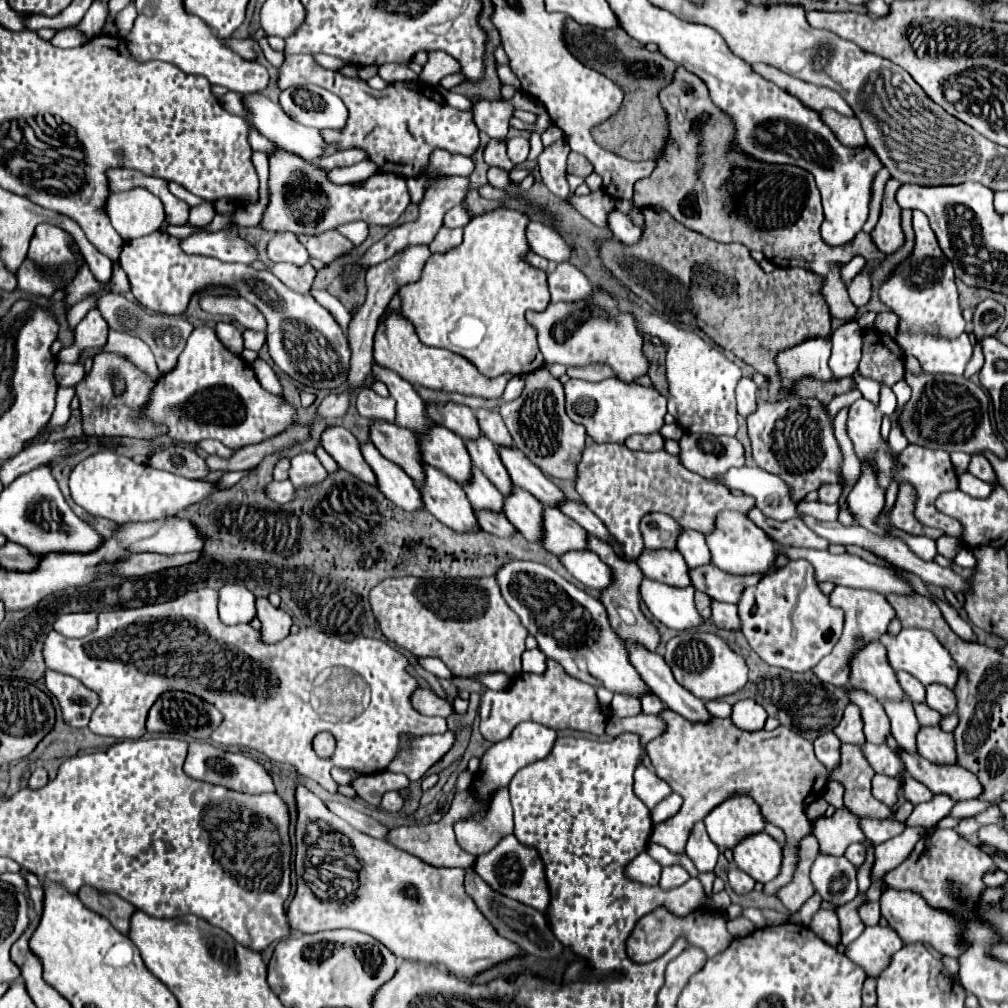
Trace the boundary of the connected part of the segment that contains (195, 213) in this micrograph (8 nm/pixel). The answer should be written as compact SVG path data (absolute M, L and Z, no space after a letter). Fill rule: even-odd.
M210 202L190 208L190 224L194 224L194 226L206 226L206 224L210 224L212 218L214 218L214 208Z

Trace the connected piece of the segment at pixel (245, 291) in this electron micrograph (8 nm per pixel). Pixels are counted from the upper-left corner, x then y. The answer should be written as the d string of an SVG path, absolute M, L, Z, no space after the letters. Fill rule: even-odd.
M164 230L130 240L120 254L120 266L128 274L134 298L160 314L182 316L190 304L192 294L210 286L224 286L234 290L240 298L254 304L268 322L266 344L274 364L290 378L312 388L334 390L346 382L350 348L340 326L332 314L320 306L310 294L298 294L284 286L270 270L254 270L244 264L230 264L212 260L208 256L192 256L180 248L180 238Z

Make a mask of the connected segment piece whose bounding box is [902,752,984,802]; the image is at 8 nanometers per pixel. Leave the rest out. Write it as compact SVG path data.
M902 752L902 762L912 778L928 786L934 794L950 796L954 802L976 800L980 798L980 792L984 792L982 784L966 768L938 766L922 756L910 756L906 752Z

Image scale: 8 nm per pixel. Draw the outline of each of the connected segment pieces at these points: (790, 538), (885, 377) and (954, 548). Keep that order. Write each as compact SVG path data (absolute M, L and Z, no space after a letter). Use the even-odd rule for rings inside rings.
M754 508L748 518L760 526L774 542L778 542L780 546L786 548L814 548L814 550L826 550L828 548L828 540L816 536L800 518L792 518L786 520L784 524L780 524L778 520L768 520L758 508Z
M866 328L862 330L862 342L860 376L884 386L894 386L904 378L904 354L890 336L880 334L876 328Z
M942 536L942 538L936 540L936 544L938 544L938 552L950 552L952 558L954 558L954 556L960 552L960 548L962 548L962 542L956 540L956 538L952 538L952 536Z

